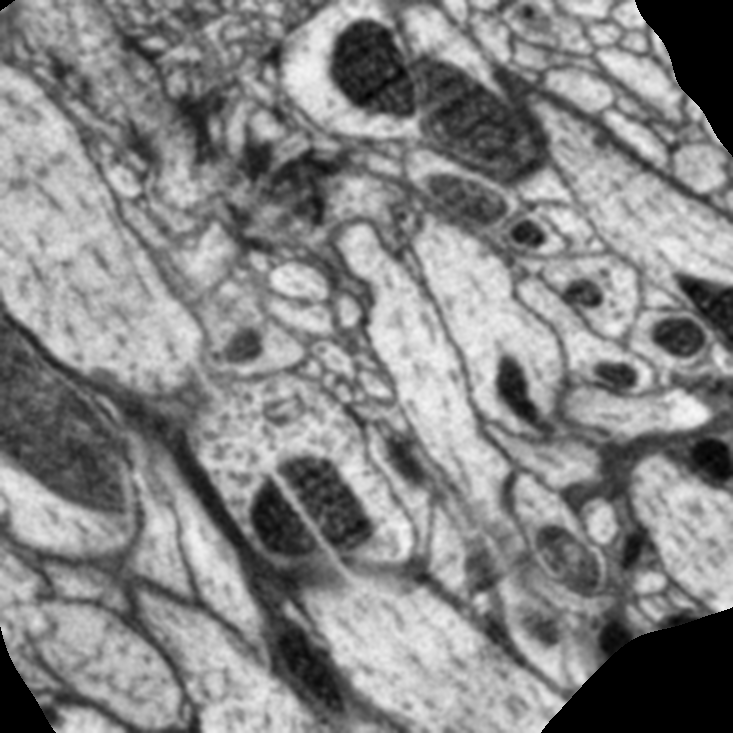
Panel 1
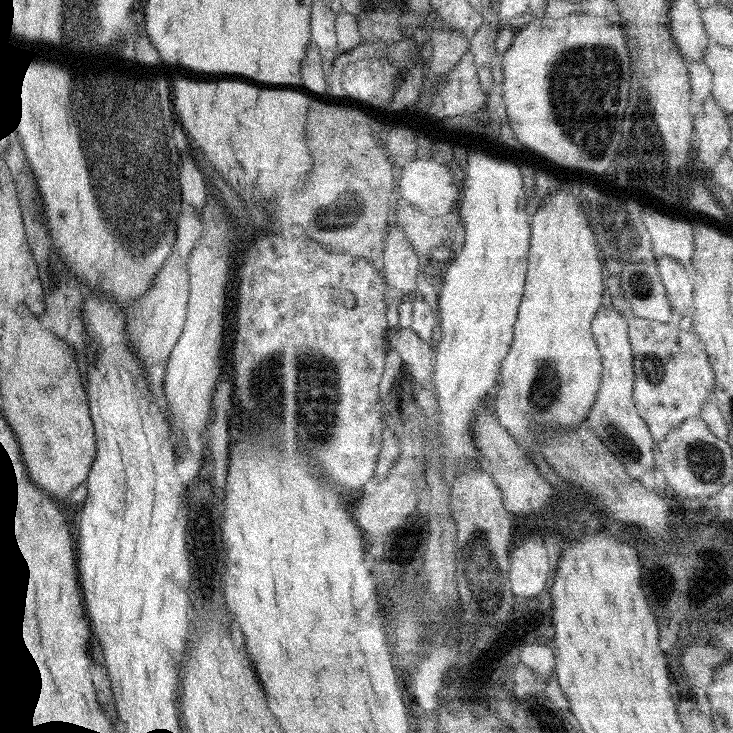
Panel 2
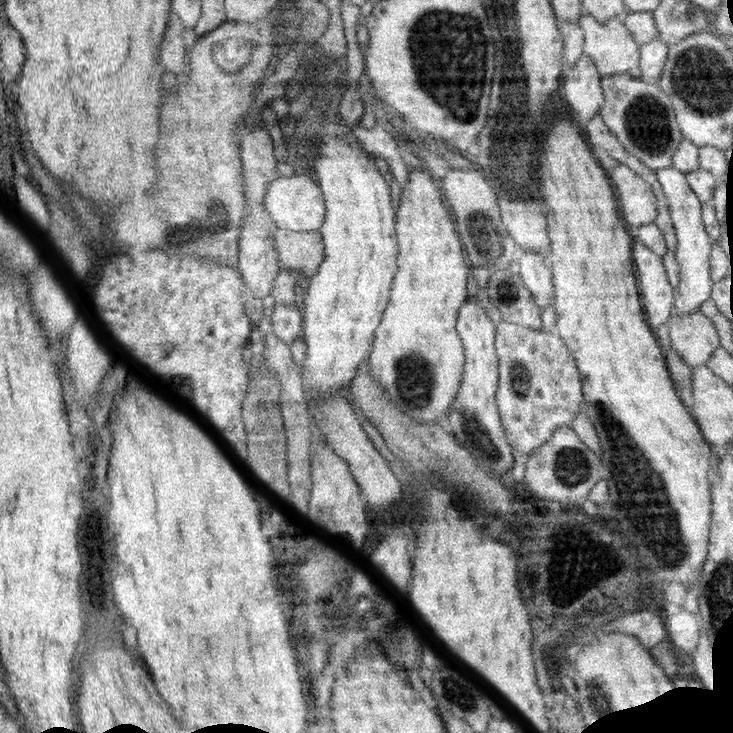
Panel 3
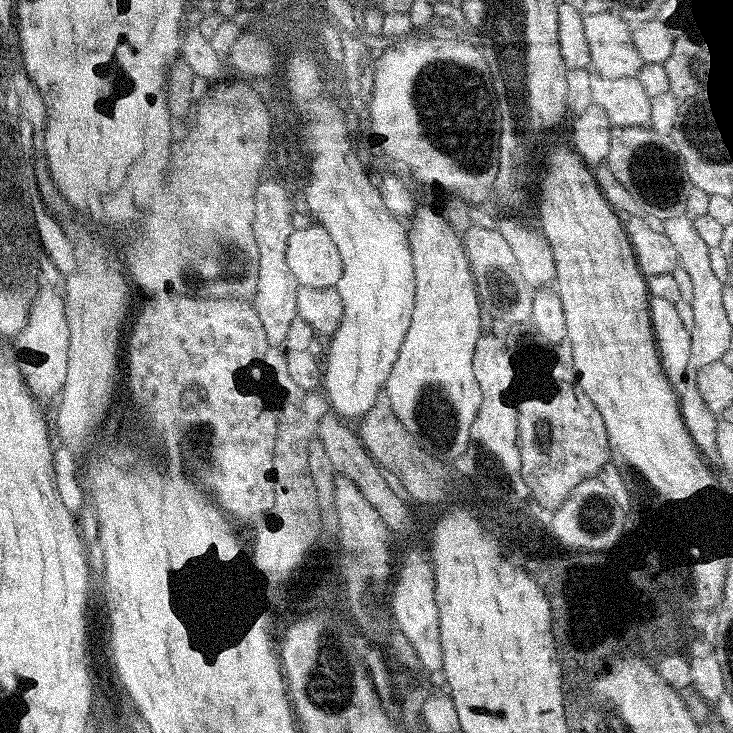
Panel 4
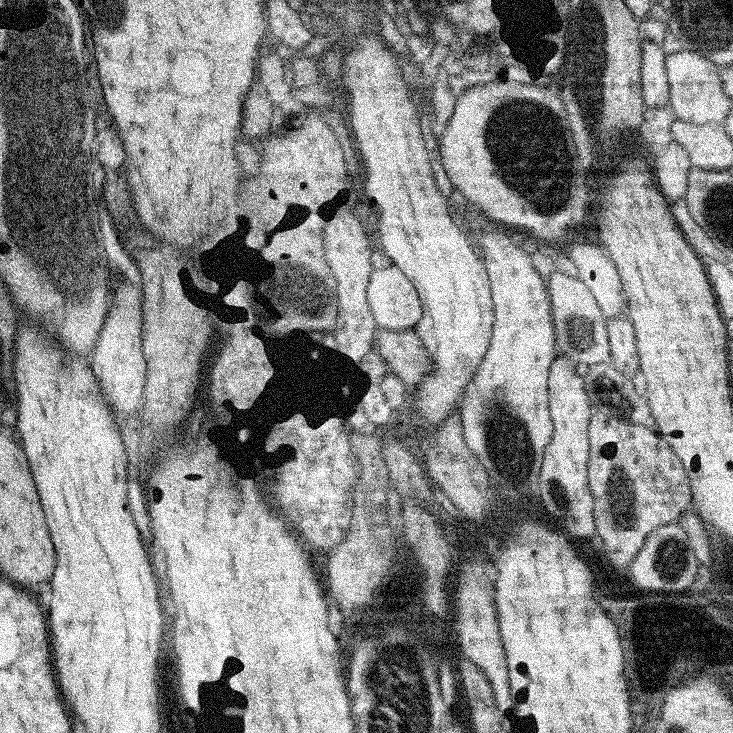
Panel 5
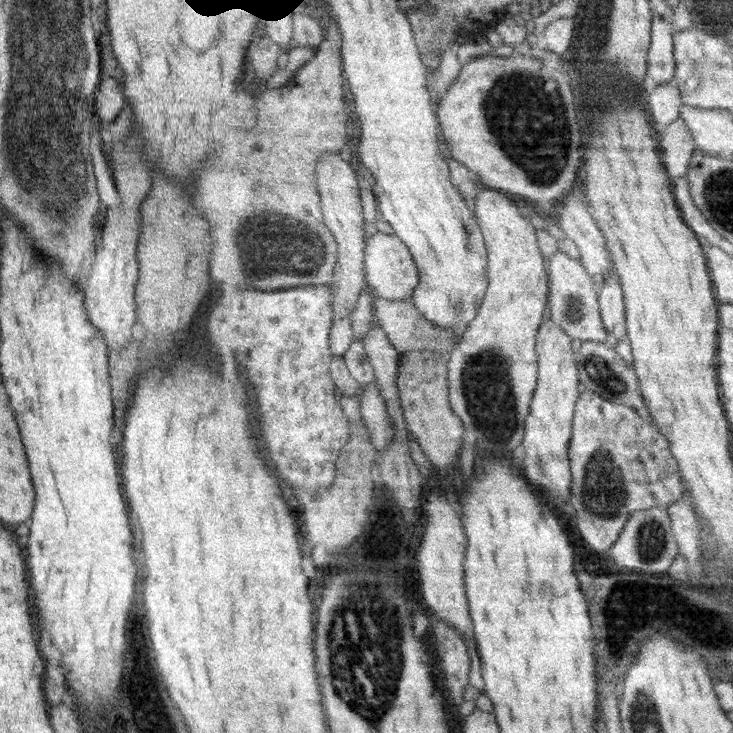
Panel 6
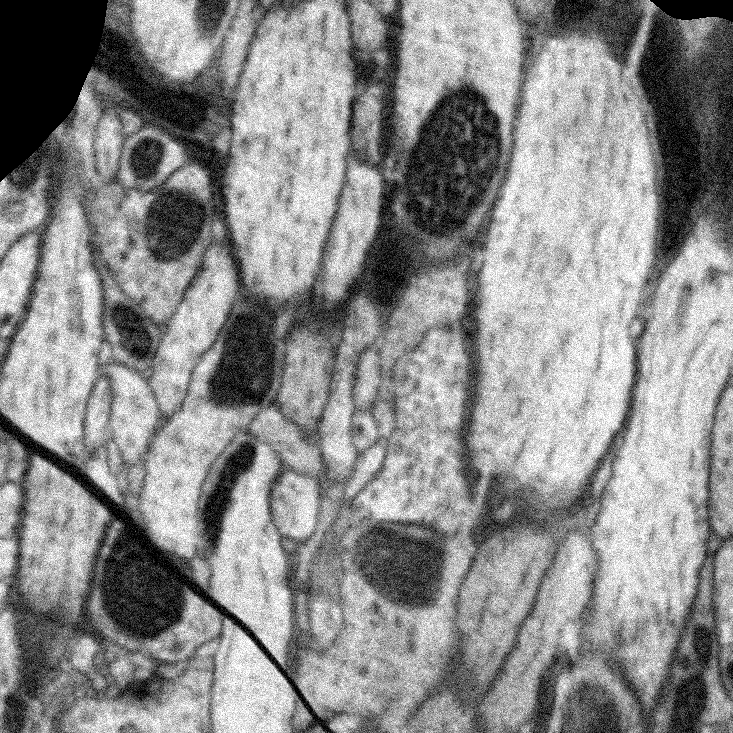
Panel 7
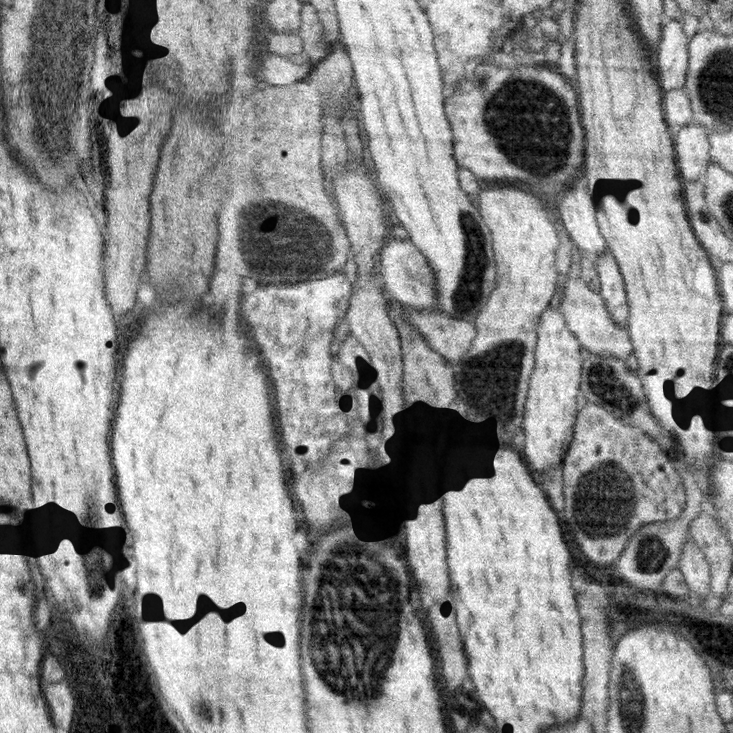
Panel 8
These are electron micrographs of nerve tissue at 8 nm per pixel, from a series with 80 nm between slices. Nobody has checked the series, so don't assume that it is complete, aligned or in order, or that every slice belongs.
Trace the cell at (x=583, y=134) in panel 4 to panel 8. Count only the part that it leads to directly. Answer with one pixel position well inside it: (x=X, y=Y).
(x=694, y=148)

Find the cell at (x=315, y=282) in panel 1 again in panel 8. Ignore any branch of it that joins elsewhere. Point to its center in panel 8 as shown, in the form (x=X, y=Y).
(x=409, y=278)

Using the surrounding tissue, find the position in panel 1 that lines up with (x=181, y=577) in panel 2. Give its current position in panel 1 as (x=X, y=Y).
(x=315, y=722)

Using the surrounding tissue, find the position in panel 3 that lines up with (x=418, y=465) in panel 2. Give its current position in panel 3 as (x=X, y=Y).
(x=279, y=473)

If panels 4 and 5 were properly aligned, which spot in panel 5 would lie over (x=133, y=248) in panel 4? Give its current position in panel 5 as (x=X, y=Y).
(x=208, y=285)

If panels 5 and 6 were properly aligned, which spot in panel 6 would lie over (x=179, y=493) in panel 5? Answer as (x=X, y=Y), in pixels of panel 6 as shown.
(x=160, y=444)

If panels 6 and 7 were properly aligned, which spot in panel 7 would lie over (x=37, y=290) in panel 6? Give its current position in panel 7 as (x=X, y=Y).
(x=645, y=600)

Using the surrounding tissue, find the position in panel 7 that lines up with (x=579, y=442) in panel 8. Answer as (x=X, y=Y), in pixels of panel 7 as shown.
(x=177, y=285)

